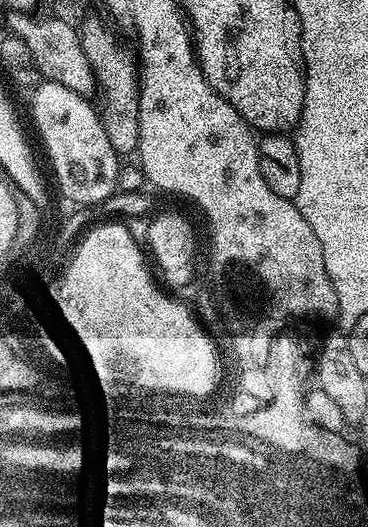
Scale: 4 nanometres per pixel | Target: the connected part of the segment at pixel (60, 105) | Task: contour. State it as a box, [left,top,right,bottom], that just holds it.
[29,81,121,205]

